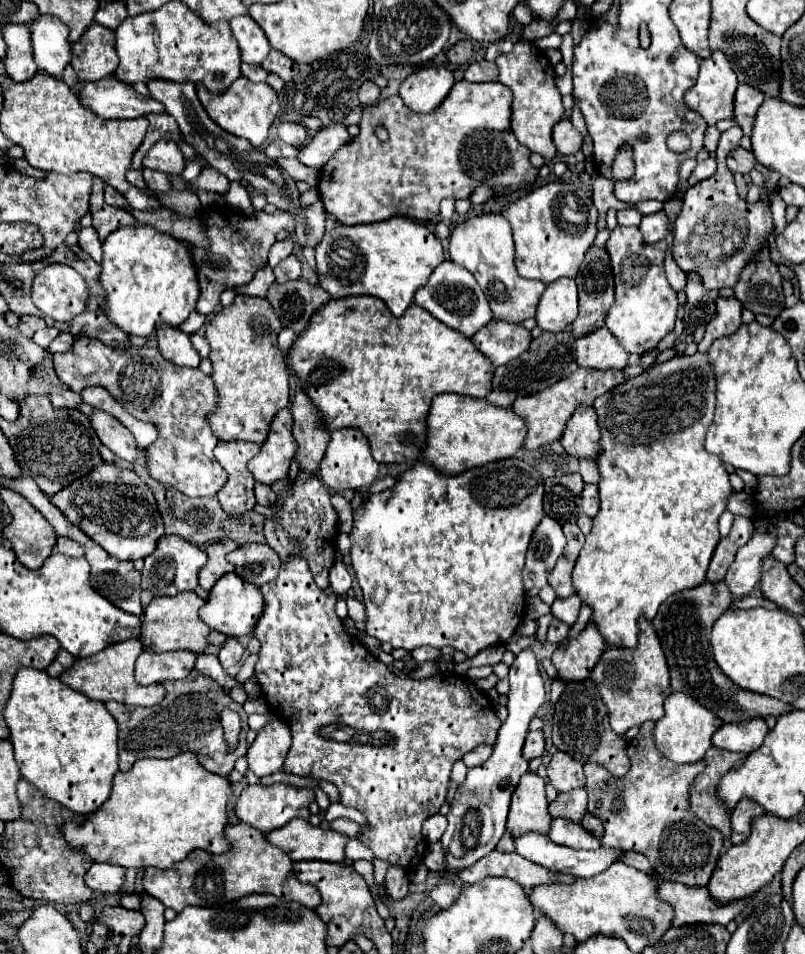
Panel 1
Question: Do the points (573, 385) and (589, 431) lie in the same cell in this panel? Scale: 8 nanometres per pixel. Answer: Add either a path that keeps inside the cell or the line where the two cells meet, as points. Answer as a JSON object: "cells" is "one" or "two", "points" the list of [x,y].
{"cells":"two","points":[[560,441],[561,437],[563,436],[563,433],[565,432],[565,427],[567,426],[569,419],[573,416],[573,413],[579,407],[593,406]]}

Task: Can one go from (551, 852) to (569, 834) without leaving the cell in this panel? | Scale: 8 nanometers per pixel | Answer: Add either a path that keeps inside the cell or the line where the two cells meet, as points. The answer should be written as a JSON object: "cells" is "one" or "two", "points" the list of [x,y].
{"cells":"two","points":[[548,834],[548,836],[555,843],[558,843],[559,845],[565,847],[570,847],[571,849],[595,850],[602,846]]}

